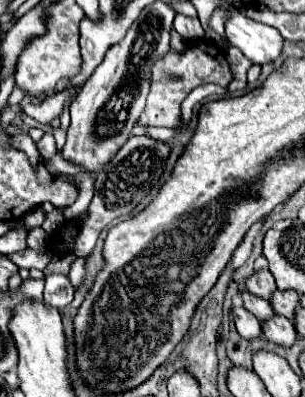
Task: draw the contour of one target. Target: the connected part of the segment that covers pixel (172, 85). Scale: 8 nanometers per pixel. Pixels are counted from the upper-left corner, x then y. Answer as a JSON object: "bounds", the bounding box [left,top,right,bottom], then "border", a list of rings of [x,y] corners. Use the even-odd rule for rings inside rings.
{"bounds":[139,45,233,127],"border":[[[193,45],[183,53],[169,53],[165,59],[157,61],[157,67],[153,67],[153,87],[147,97],[147,107],[139,119],[139,123],[149,127],[179,127],[181,125],[181,103],[183,99],[199,85],[215,83],[221,87],[227,87],[231,83],[233,75],[225,57],[225,51],[215,47],[201,47]]]}

